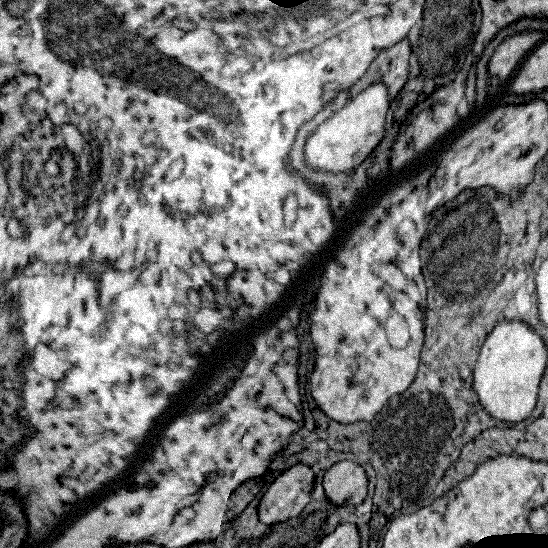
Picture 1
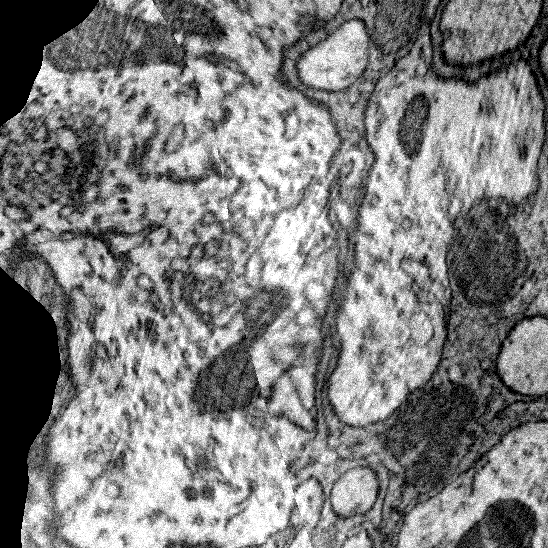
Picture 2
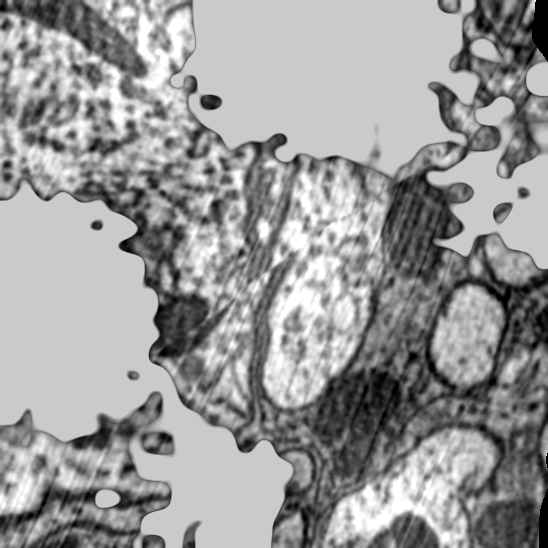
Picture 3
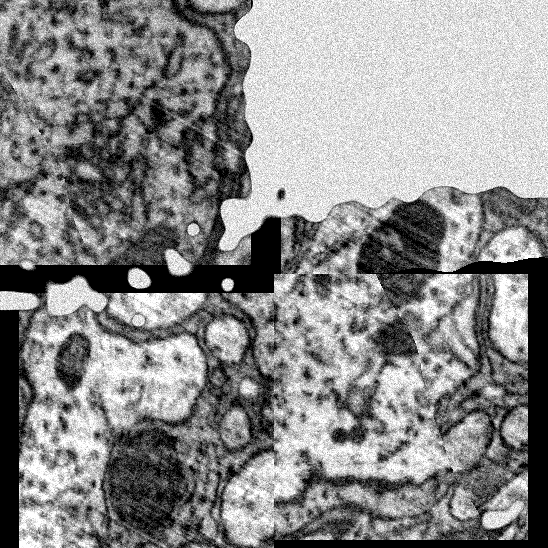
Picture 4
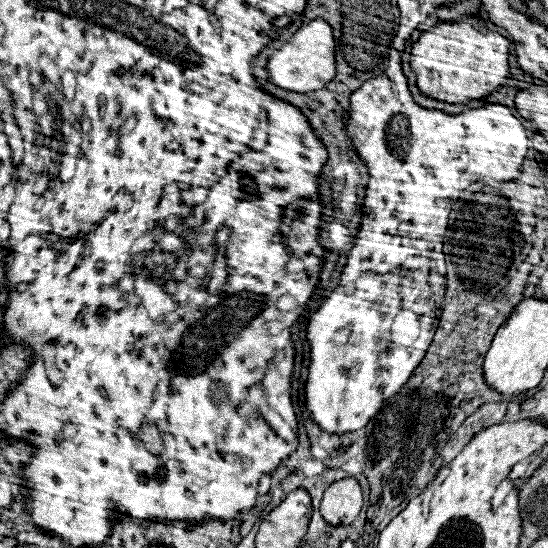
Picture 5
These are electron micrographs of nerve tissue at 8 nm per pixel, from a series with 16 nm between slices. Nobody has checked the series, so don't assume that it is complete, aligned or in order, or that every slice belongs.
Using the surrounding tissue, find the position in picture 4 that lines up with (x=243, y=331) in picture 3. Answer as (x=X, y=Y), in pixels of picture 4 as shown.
(x=462, y=281)

